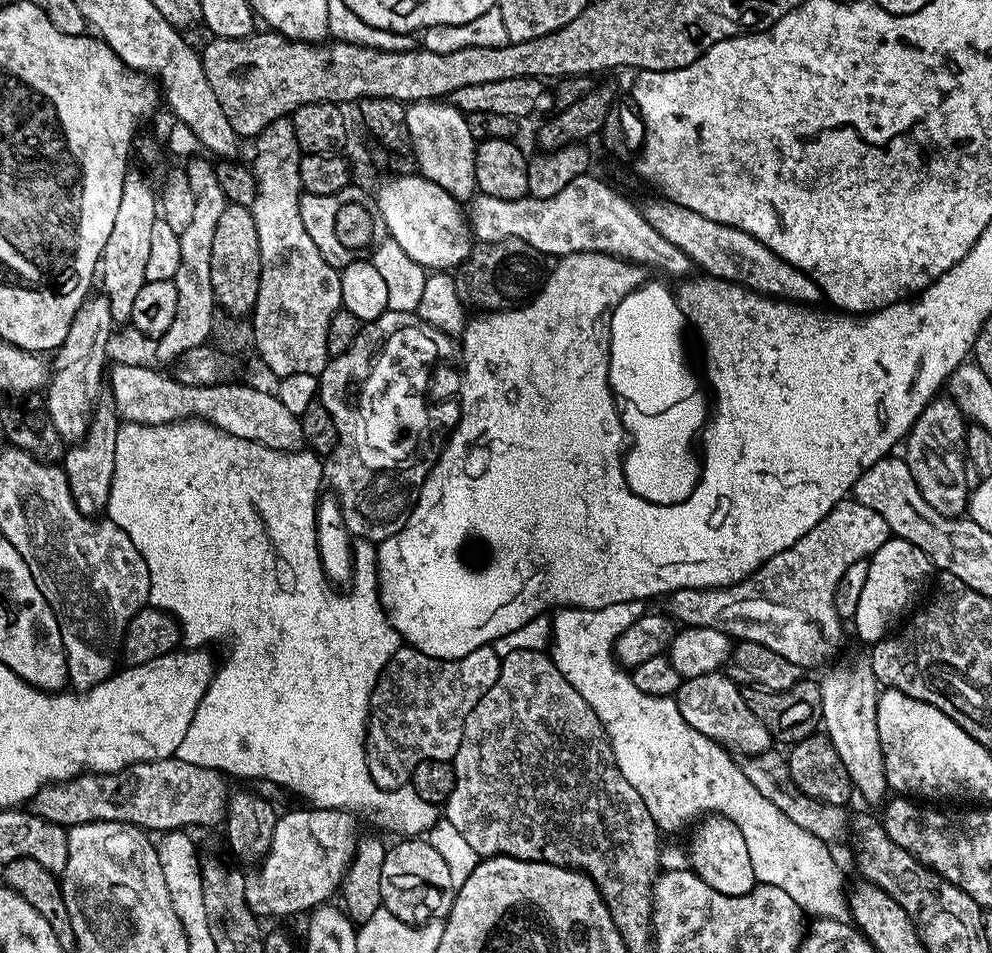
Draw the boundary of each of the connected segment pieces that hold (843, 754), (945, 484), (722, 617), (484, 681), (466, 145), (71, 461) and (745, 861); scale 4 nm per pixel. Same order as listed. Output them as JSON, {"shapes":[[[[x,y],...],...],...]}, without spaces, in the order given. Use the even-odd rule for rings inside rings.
{"shapes":[[[[864,662],[857,668],[832,668],[824,677],[819,677],[818,683],[822,728],[828,731],[827,739],[834,746],[834,750],[838,750],[838,758],[842,758],[850,774],[853,789],[859,795],[861,792],[868,800],[883,801],[884,792],[889,791],[889,786],[878,738],[878,681],[872,673],[871,663]]],[[[934,398],[924,407],[906,437],[910,474],[926,502],[943,516],[965,515],[970,495],[970,465],[964,455],[966,417],[951,398]]],[[[854,498],[845,499],[837,504],[834,510],[830,510],[830,514],[826,514],[826,518],[822,518],[822,522],[818,522],[818,526],[814,526],[814,530],[810,530],[810,534],[806,534],[802,538],[798,538],[798,542],[794,542],[794,546],[790,546],[786,550],[782,550],[782,554],[778,554],[774,558],[767,560],[758,571],[747,576],[738,584],[730,584],[727,588],[679,588],[677,592],[671,593],[667,597],[668,608],[667,615],[676,621],[677,625],[685,628],[697,628],[698,626],[710,626],[714,630],[722,630],[727,636],[739,638],[740,640],[749,640],[750,642],[758,642],[762,646],[766,646],[770,650],[774,650],[774,654],[782,654],[782,658],[790,658],[790,662],[794,662],[802,669],[811,670],[815,664],[820,664],[823,660],[828,660],[836,652],[836,647],[840,644],[844,632],[842,621],[838,610],[834,606],[834,590],[838,586],[838,578],[842,578],[842,574],[846,574],[849,566],[854,566],[854,562],[859,560],[868,560],[883,544],[890,539],[890,533],[886,526],[886,518],[882,518],[882,514],[874,514],[874,510],[870,510],[870,506],[862,506]]],[[[402,646],[394,653],[374,686],[368,707],[364,753],[368,756],[370,778],[379,788],[397,789],[409,783],[414,766],[423,760],[451,761],[464,737],[464,720],[478,706],[486,690],[498,682],[501,659],[492,646],[474,650],[457,660],[430,658],[411,646]]],[[[417,100],[406,107],[406,126],[412,139],[411,155],[416,155],[419,175],[442,186],[450,195],[464,202],[477,191],[476,146],[467,115],[457,110],[455,104],[438,100]]],[[[101,399],[92,411],[90,426],[77,446],[69,447],[62,459],[71,494],[81,513],[96,516],[107,509],[110,486],[113,484],[115,455],[117,453],[117,432],[121,421],[116,405],[111,399]]],[[[708,814],[691,832],[692,841],[686,844],[690,868],[706,882],[706,886],[714,886],[714,890],[731,896],[741,896],[756,887],[758,881],[750,862],[750,850],[746,850],[746,838],[742,838],[742,830],[738,830],[734,822],[719,814]]]]}

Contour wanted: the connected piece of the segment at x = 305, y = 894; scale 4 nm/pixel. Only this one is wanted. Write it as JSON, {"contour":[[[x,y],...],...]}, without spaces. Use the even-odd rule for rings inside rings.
{"contour":[[[308,806],[304,808],[296,808],[293,812],[288,812],[279,817],[276,824],[276,829],[273,832],[273,841],[270,842],[269,850],[262,857],[262,865],[256,872],[256,877],[247,881],[244,897],[248,899],[248,905],[252,907],[252,911],[256,913],[257,917],[265,918],[264,916],[292,916],[295,912],[304,912],[303,914],[311,913],[312,909],[317,904],[323,904],[333,899],[332,895],[337,895],[338,889],[344,883],[344,875],[348,872],[348,865],[352,863],[358,851],[358,835],[356,836],[356,828],[352,825],[352,820],[347,811],[339,808],[317,808],[315,806]]]}

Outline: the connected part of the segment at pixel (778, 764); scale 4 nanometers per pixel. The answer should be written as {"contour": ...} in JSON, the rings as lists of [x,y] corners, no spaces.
{"contour":[[[776,750],[763,752],[758,758],[748,758],[743,761],[742,767],[746,778],[754,782],[754,786],[762,794],[762,798],[770,798],[786,818],[802,826],[804,830],[810,830],[812,834],[825,842],[840,840],[848,832],[848,808],[839,804],[823,804],[820,800],[810,798],[796,785],[794,778],[788,769],[787,759],[779,756]]]}

